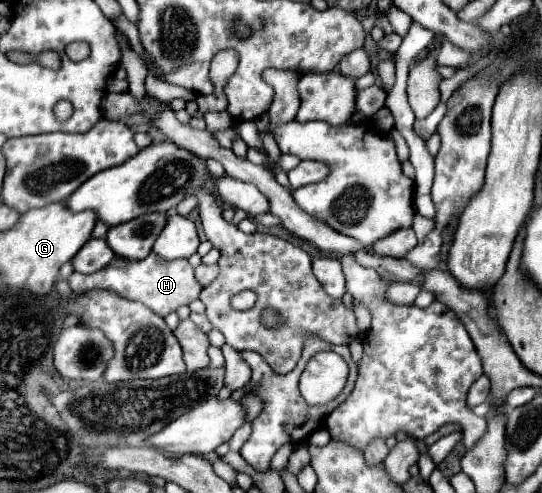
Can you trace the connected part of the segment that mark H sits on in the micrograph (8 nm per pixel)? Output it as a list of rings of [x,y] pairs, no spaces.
[[[154,251],[142,261],[120,259],[116,255],[112,259],[112,263],[108,263],[104,269],[92,273],[92,275],[80,275],[80,273],[74,271],[70,275],[68,283],[70,283],[70,289],[74,293],[84,293],[84,291],[90,291],[90,289],[116,291],[118,295],[124,295],[126,299],[144,303],[156,315],[162,315],[162,317],[176,311],[180,305],[190,305],[192,301],[196,301],[200,297],[200,291],[202,291],[202,285],[194,279],[194,269],[190,267],[190,263],[186,259],[166,261],[160,255],[156,255]]]

